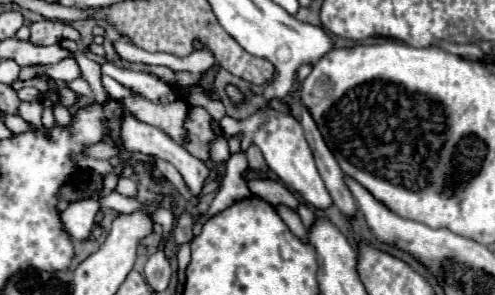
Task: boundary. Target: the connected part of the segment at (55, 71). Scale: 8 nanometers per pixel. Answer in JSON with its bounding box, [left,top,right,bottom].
[42,58,80,82]

